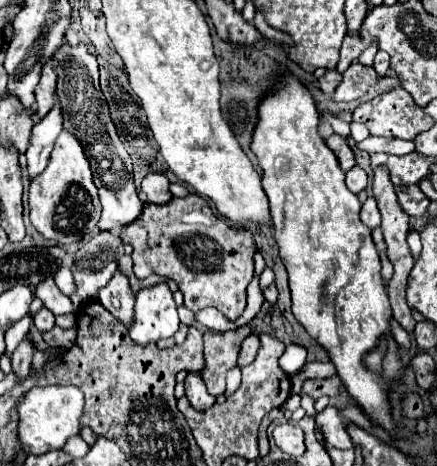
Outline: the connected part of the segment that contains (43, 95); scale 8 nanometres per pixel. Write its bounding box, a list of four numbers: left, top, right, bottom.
[35,65,57,119]

